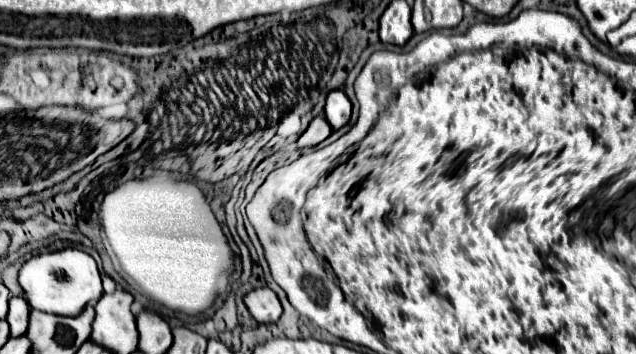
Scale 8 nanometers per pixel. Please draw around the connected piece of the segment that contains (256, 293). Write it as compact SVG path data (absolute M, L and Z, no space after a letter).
M256 288L246 294L244 298L250 314L260 322L260 324L270 324L276 322L282 316L282 304L278 296L268 288Z

